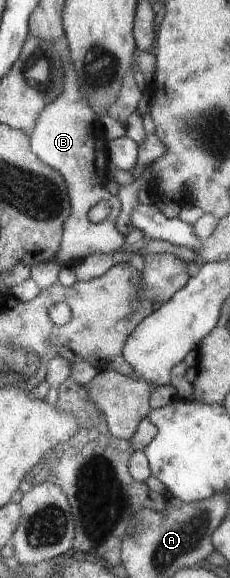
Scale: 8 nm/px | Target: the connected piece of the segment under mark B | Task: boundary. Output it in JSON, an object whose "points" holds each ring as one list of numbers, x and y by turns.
{"points":[[64,59,62,67,66,69,66,75,62,81,62,93,54,101,44,105,44,109,36,117,36,125,29,135,29,140,34,155,42,163,56,169,67,185,71,210,62,227,60,251,56,255,56,262,64,267,64,265,76,265,96,251,112,255,122,247,124,238,116,229,114,221,92,223,88,217,88,211,98,201,106,201,111,205,109,217,117,218,120,215,121,204,118,197,111,195,106,189,106,170,96,168,96,163,99,161,96,158,98,137,94,133,102,133,104,127,100,125,99,119,97,121,94,109,86,103,86,99,80,93,78,77,72,71,74,65]]}

